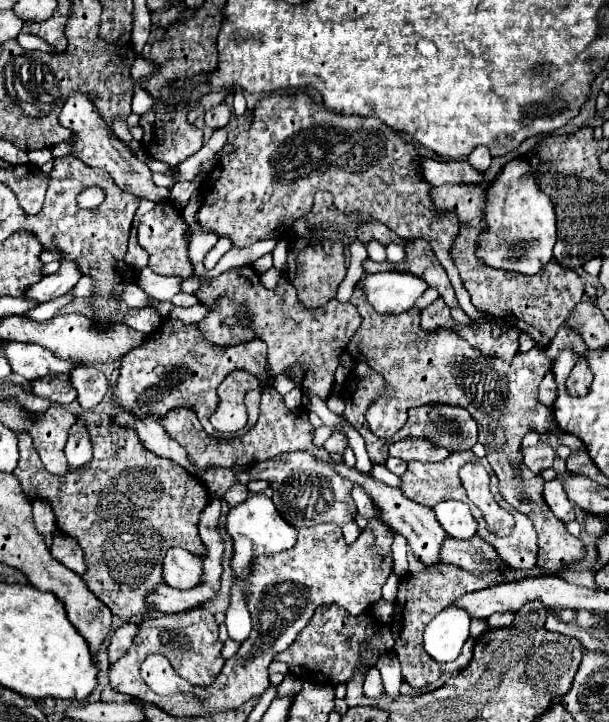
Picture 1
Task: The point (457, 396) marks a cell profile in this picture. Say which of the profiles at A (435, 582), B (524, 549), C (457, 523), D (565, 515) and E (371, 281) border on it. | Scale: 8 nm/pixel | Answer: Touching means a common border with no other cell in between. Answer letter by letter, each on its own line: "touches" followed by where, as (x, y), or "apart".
A: touches (541, 568)
B: touches (534, 529)
C: apart
D: touches (548, 506)
E: touches (376, 310)

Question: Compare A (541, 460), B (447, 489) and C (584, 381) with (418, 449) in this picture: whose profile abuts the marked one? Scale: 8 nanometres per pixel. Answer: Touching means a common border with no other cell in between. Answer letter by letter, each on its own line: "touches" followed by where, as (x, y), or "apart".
A: apart
B: touches (428, 462)
C: apart

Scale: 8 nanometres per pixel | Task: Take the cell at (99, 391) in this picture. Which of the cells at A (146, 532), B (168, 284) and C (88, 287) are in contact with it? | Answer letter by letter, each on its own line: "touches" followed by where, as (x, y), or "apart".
A: touches (92, 407)
B: apart
C: apart

